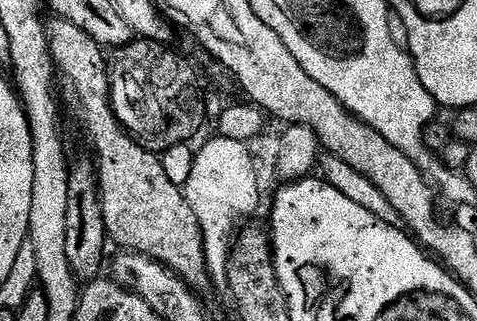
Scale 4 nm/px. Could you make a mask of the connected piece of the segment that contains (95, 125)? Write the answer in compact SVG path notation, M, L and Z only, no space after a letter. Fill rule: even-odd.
M62 20L53 22L49 26L52 60L55 63L58 77L61 82L63 78L64 84L67 85L71 106L75 109L76 116L83 121L83 130L87 133L92 148L95 149L99 195L103 201L103 219L108 239L114 245L116 242L124 251L135 251L162 262L164 266L182 277L192 291L203 292L201 290L209 286L209 275L201 236L201 224L197 224L197 216L193 212L193 208L189 208L186 193L180 187L175 186L173 180L169 180L169 176L165 176L162 157L156 151L147 150L140 142L135 141L125 127L119 123L119 117L111 109L109 58L104 47L99 46L97 40L93 40L93 36L89 36L89 32L83 32L81 28L77 28L77 24Z

